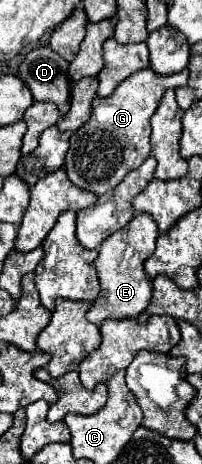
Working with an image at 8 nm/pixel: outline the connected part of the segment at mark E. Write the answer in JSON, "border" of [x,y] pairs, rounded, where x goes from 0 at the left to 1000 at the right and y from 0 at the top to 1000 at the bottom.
{"border":[[[668,461],[658,474],[550,504],[500,530],[490,530],[490,552],[460,565],[490,591],[490,612],[500,629],[460,659],[431,668],[421,685],[460,698],[500,698],[520,685],[668,685],[688,672],[718,668],[748,642],[748,599],[708,582],[708,565],[757,547],[767,522],[777,522],[777,483],[738,461]]]}

